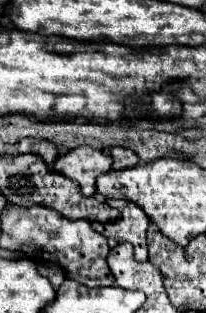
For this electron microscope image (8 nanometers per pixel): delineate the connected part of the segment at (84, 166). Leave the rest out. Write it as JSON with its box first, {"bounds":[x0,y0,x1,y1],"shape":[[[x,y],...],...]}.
{"bounds":[53,146,111,196],"shape":[[[77,146],[71,152],[59,156],[53,164],[53,172],[63,174],[65,178],[77,182],[81,186],[83,196],[95,194],[97,176],[111,170],[111,156],[103,154],[91,146]]]}

